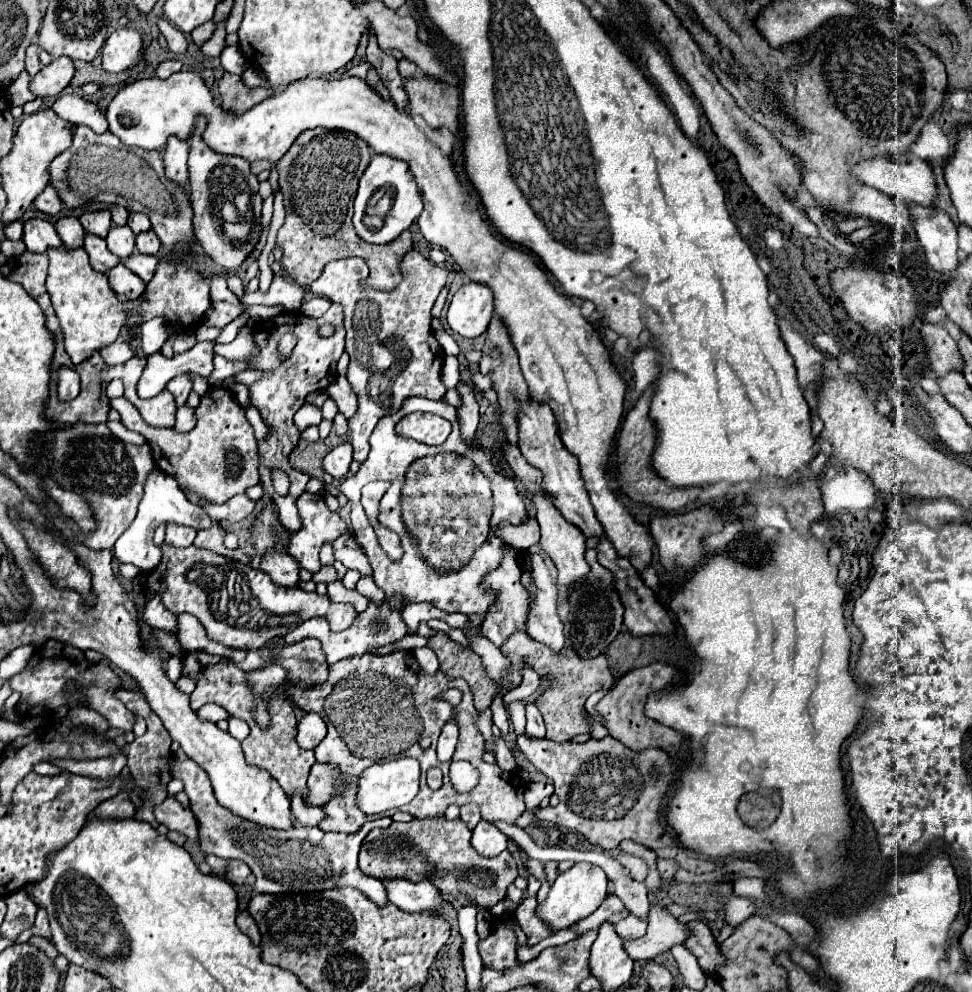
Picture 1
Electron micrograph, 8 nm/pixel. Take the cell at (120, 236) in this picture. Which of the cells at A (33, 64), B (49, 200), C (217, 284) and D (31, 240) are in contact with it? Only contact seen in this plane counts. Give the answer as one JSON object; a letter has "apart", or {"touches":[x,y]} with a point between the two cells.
{"A":"apart","B":"apart","C":"apart","D":"apart"}

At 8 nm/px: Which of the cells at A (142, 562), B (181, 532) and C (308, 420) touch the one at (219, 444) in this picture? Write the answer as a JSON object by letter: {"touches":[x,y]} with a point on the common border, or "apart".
{"A":{"touches":[171,477]},"B":"apart","C":"apart"}

